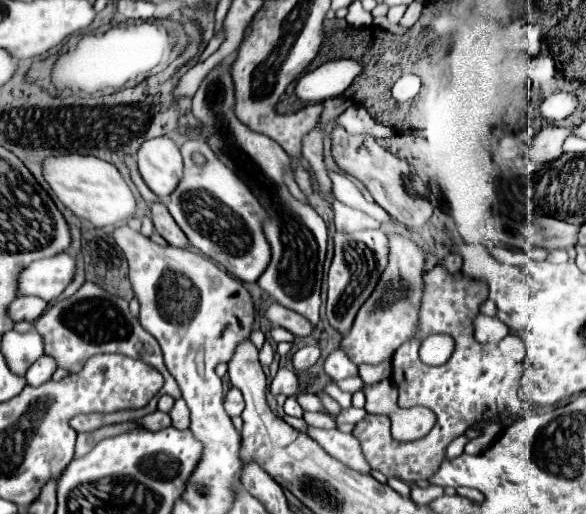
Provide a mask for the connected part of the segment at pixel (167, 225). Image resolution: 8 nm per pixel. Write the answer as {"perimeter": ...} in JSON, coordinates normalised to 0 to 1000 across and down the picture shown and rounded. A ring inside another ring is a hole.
{"perimeter":[[[263,391],[263,395],[256,395],[256,411],[259,411],[259,434],[263,434],[266,453],[273,453],[297,481],[311,481],[311,484],[324,481],[317,457],[307,449],[300,430],[290,422],[283,399]]]}

